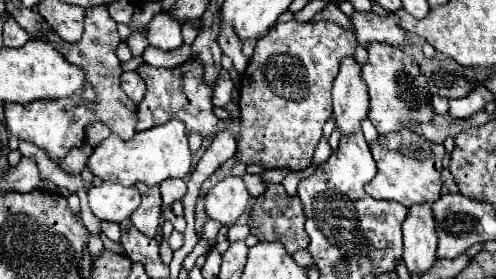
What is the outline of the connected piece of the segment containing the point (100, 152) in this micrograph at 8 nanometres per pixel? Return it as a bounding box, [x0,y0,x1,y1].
[88,120,192,186]

